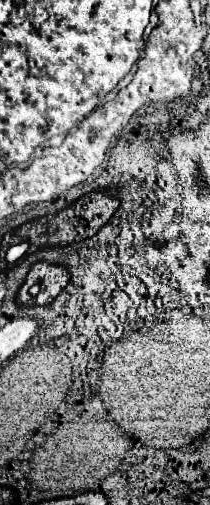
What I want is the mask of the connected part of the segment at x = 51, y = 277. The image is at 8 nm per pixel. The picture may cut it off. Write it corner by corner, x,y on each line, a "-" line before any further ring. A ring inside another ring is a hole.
36,262
26,278
26,282
22,284
20,292
18,292
18,304
22,306
32,306
32,304
48,304
52,302
58,292
70,282
70,272
66,266
62,264
50,264
50,262
-
38,286
38,294
36,300
30,294
30,288

